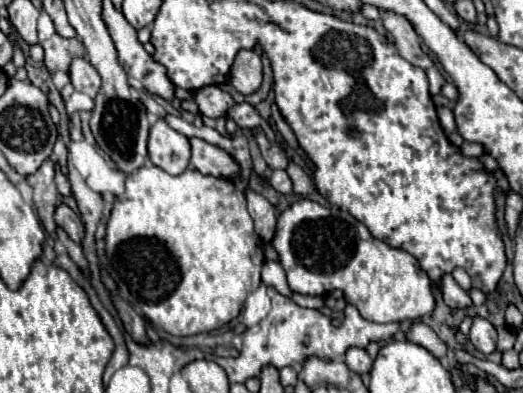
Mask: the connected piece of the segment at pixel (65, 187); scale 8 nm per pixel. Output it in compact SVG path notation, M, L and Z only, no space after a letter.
M54 163L54 167L56 167L54 181L56 181L58 191L60 191L64 197L66 197L66 195L72 195L72 193L70 193L70 183L68 183L68 177L62 173L62 169L60 169L60 165L58 165L58 163Z

